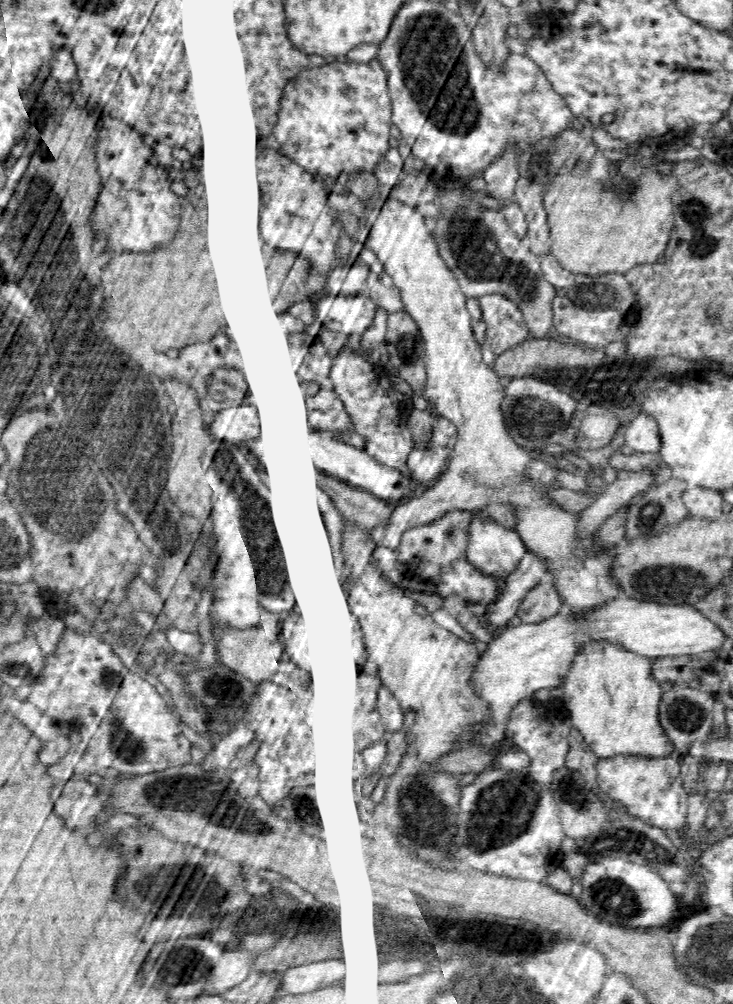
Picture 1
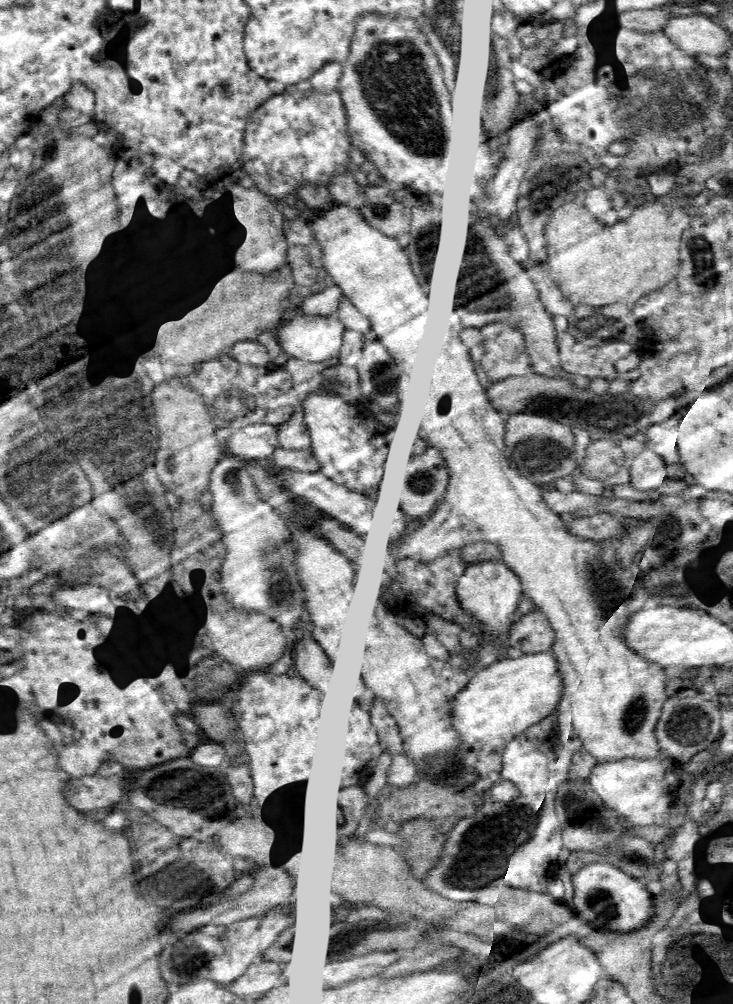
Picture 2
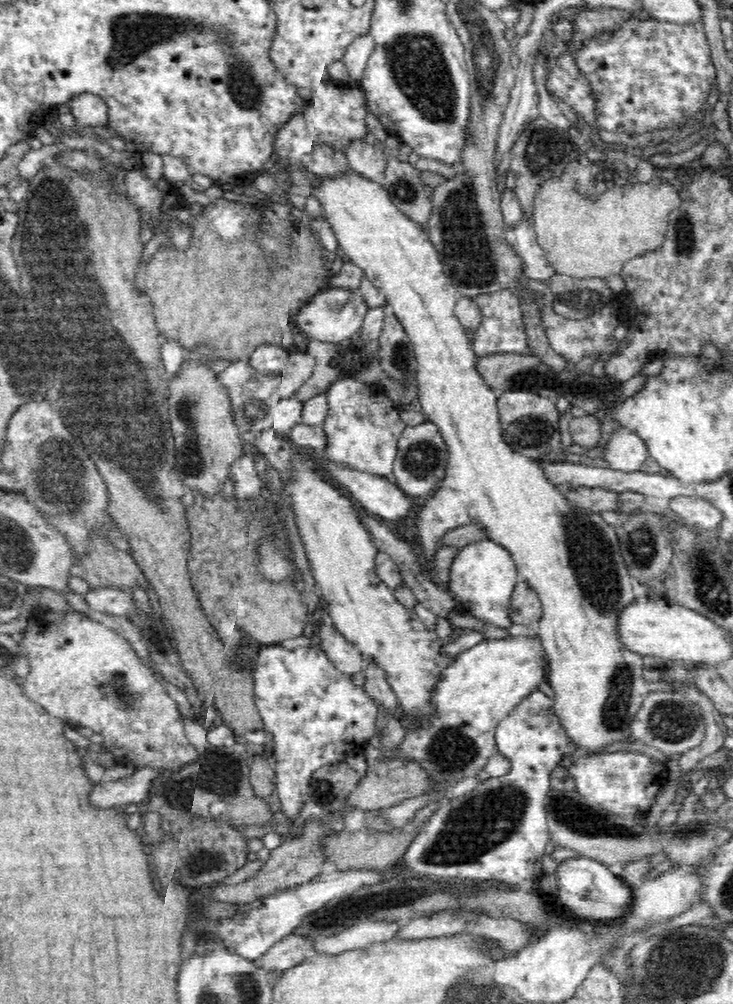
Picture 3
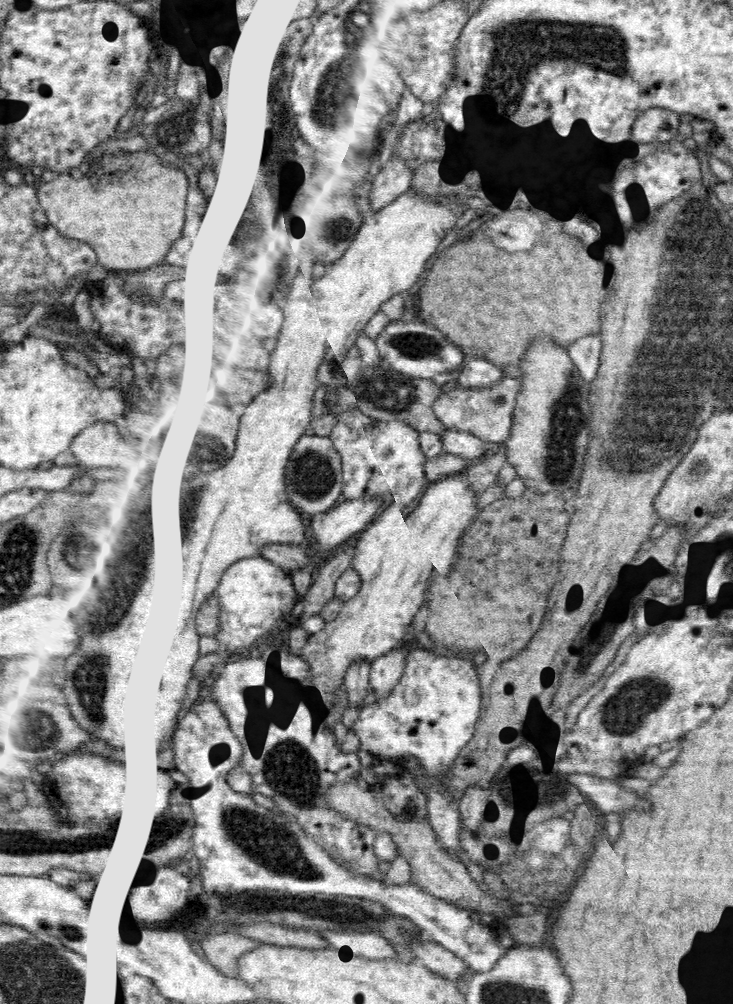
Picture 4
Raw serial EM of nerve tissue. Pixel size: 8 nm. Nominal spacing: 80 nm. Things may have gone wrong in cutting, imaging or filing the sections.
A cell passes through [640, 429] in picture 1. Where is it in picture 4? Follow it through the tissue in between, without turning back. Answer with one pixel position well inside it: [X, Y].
[99, 445]

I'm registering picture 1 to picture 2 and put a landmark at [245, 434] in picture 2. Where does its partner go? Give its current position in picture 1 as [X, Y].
[238, 415]

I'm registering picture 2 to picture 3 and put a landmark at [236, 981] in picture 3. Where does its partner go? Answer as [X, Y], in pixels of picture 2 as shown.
[219, 1003]

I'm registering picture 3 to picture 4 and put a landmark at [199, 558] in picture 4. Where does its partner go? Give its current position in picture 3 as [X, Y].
[538, 545]

